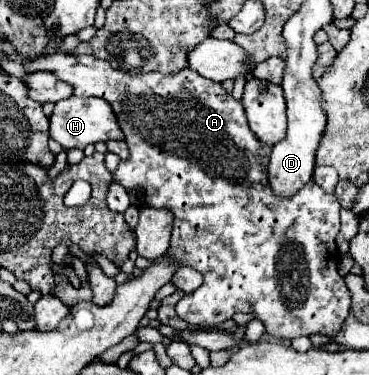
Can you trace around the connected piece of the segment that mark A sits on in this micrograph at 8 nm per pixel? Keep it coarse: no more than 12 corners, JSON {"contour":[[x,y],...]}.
{"contour":[[25,59],[103,97],[113,181],[205,277],[177,315],[333,337],[341,205],[279,199],[243,105],[197,71]]}

